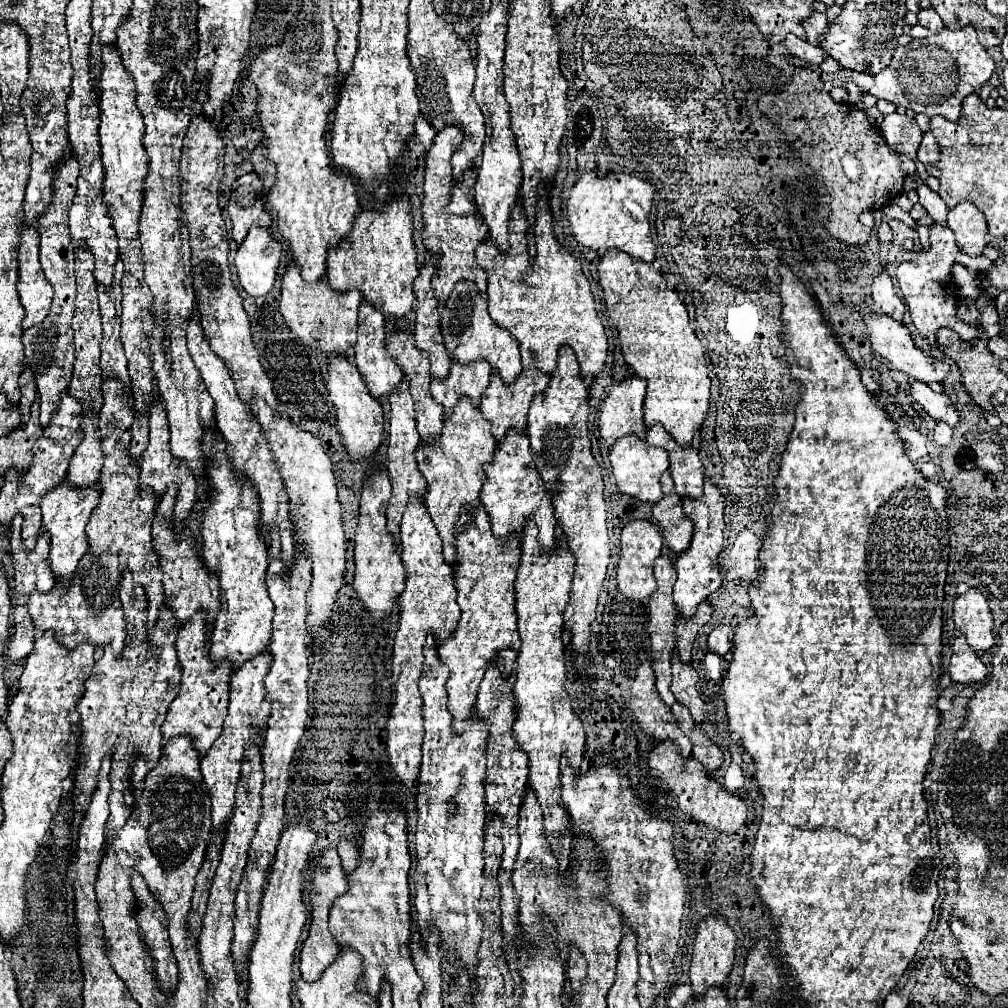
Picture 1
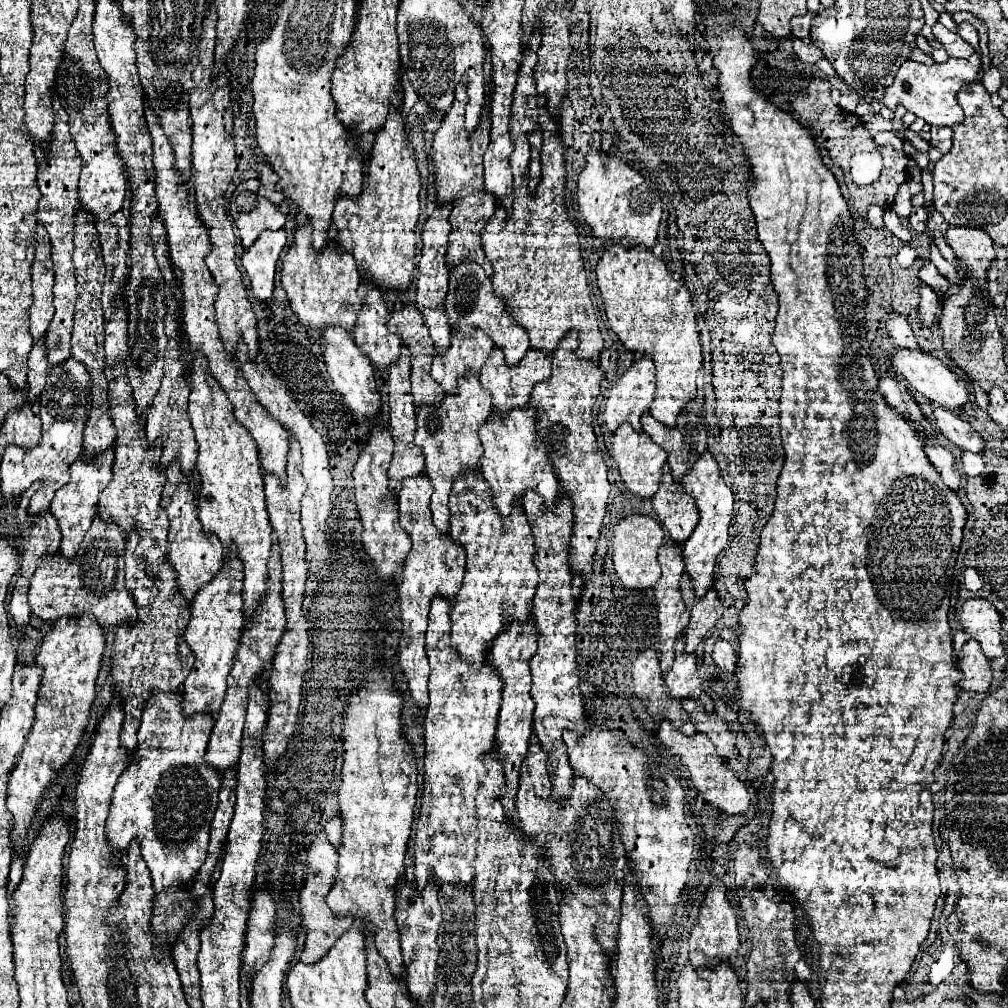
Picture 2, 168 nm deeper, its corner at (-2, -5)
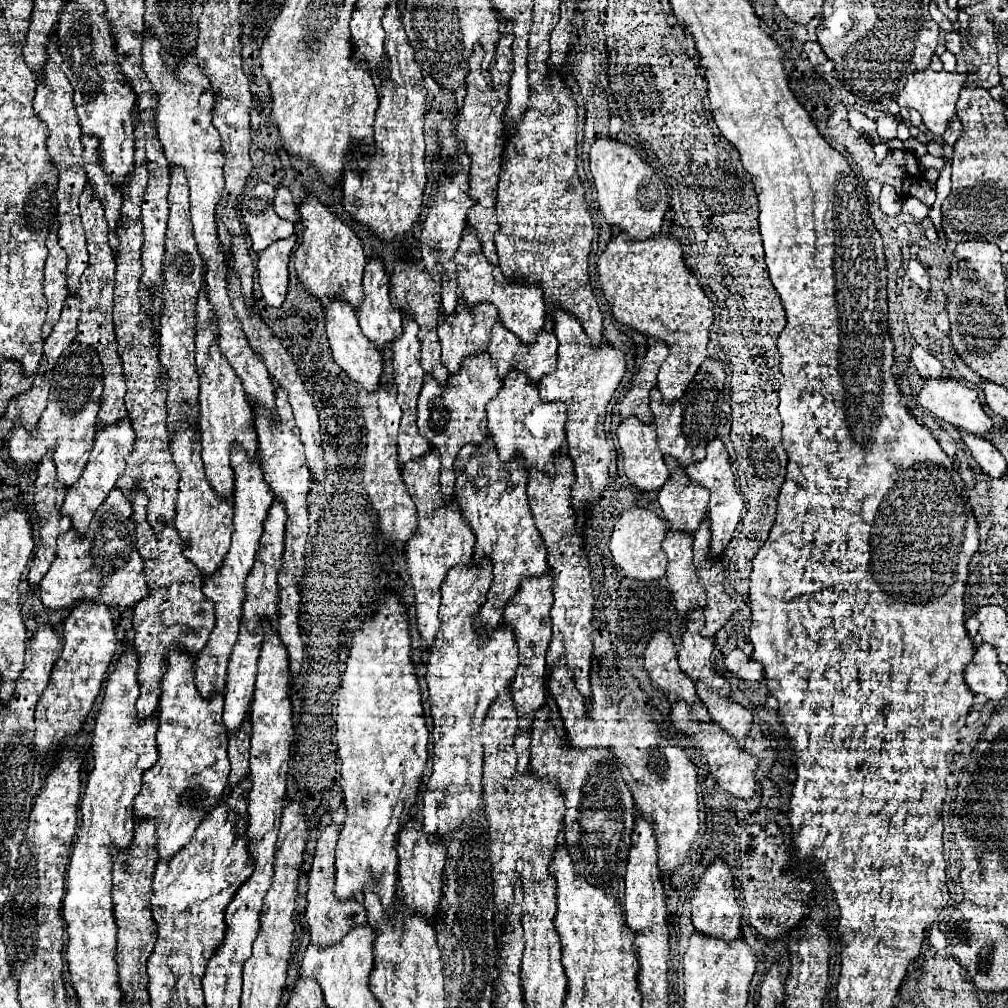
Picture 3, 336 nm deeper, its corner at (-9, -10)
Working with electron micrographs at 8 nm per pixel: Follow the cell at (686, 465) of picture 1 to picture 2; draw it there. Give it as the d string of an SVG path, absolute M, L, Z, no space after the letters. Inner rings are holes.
M693 400L679 416L677 420L677 428L667 428L665 424L657 422L655 418L651 418L651 414L645 414L645 418L641 418L643 430L651 436L651 440L655 444L659 444L665 452L667 452L667 462L671 466L671 474L677 482L681 482L681 478L685 474L689 474L689 470L693 468L693 462L697 462L697 458L701 456L701 452L707 450L707 430L705 430L705 418L703 418L703 402L701 400Z

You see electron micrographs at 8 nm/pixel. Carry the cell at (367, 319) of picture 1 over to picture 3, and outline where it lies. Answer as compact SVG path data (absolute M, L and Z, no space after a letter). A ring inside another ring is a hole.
M370 255L364 269L364 301L358 319L362 333L380 349L402 335L402 313L390 303L388 275L378 255Z

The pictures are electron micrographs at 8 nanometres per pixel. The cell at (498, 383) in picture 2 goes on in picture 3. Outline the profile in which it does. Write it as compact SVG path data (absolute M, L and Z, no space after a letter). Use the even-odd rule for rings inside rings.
M496 321L496 325L492 327L488 353L498 363L500 379L504 379L512 369L518 369L524 371L534 383L538 383L542 375L556 371L558 341L552 331L542 329L540 335L536 335L534 347L522 345L518 341L520 339L516 339L512 331L508 331L500 321Z

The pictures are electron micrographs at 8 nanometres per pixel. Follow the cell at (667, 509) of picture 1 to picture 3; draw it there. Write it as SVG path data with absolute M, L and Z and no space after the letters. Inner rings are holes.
M678 465L670 469L670 477L658 491L658 503L672 529L694 533L700 519L708 511L708 489L688 481L686 471Z

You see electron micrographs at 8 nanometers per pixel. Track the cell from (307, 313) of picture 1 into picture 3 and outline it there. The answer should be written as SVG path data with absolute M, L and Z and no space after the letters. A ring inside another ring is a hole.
M310 193L300 203L300 219L304 225L302 243L296 251L296 273L300 283L308 287L310 293L320 301L324 297L340 297L354 309L358 309L364 299L362 273L366 265L366 255L362 249L362 241L348 225L342 223L338 215L332 213L326 203L322 203Z

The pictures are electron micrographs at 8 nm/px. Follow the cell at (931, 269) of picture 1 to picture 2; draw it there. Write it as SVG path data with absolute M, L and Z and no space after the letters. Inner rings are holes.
M919 282L917 292L921 296L921 302L919 302L919 308L917 308L917 316L919 316L921 326L929 328L941 316L941 298L925 282Z

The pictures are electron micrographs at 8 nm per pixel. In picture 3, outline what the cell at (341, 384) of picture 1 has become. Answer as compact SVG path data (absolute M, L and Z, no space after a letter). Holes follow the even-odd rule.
M330 299L332 303L326 305L326 327L330 327L330 349L334 355L334 361L366 391L376 391L382 375L382 354L374 343L366 339L366 335L358 327L358 315L352 309L350 303L344 303L342 299Z

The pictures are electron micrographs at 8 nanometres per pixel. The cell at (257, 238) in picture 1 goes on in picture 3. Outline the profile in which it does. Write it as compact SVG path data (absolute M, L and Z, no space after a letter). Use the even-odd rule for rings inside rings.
M296 235L280 239L266 247L258 259L258 281L264 301L270 307L280 307L288 291L288 263L296 245Z

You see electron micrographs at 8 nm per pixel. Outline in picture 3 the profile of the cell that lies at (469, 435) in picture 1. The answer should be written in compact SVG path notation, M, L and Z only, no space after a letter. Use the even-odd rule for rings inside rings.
M488 353L482 355L468 355L464 357L464 363L460 365L460 371L456 375L450 375L446 385L436 383L432 375L424 375L422 391L418 397L418 429L428 439L430 445L434 445L440 451L440 483L442 483L442 495L446 501L452 499L454 491L454 459L462 445L466 443L482 443L488 435L486 429L486 403L496 397L500 391L502 381L496 375L496 363Z

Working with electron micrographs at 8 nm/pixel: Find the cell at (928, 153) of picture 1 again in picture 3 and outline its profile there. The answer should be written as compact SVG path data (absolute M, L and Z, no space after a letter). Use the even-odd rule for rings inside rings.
M952 119L950 127L944 131L942 139L944 139L944 143L948 143L948 145L954 145L954 143L956 143L956 139L960 137L960 133L962 133L962 125L960 125L960 121L958 121L958 119Z

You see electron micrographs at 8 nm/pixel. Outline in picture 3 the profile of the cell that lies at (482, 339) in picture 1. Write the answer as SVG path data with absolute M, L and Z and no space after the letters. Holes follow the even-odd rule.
M466 227L462 231L462 239L456 251L456 269L458 269L458 297L464 299L468 307L478 305L482 301L490 301L500 311L500 321L508 327L514 335L522 339L522 343L532 345L536 341L538 331L544 327L546 319L546 305L544 305L544 291L540 285L530 283L516 283L506 277L498 267L494 267L482 253L482 243L474 227Z

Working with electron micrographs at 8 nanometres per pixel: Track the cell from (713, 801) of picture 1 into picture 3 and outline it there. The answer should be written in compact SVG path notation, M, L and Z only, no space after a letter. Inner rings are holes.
M710 719L706 723L692 723L692 729L680 729L686 737L690 737L694 741L694 745L706 755L706 761L710 765L710 773L716 775L718 785L728 791L730 795L738 797L738 799L752 799L752 791L754 791L754 773L758 769L758 759L750 753L746 753L740 743L736 739L732 739L732 735L728 735L722 727L716 727L716 723Z

